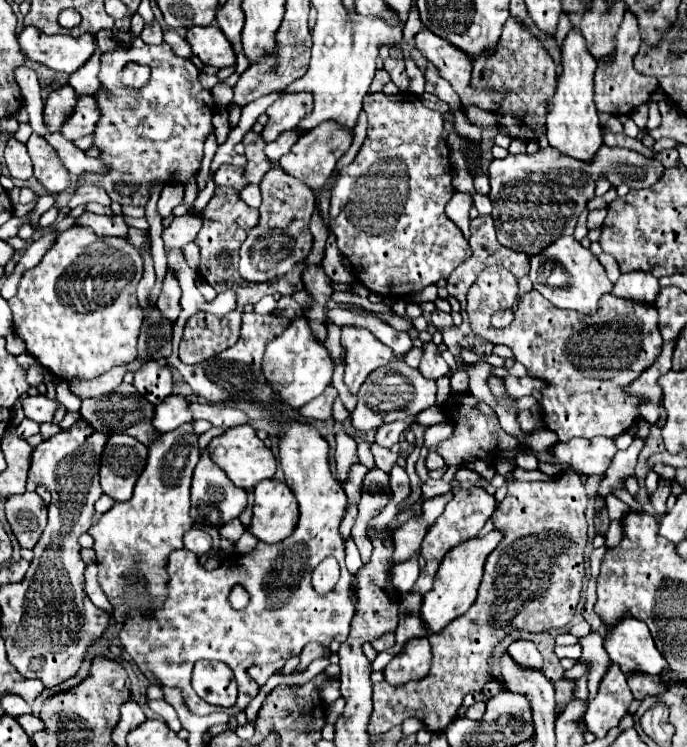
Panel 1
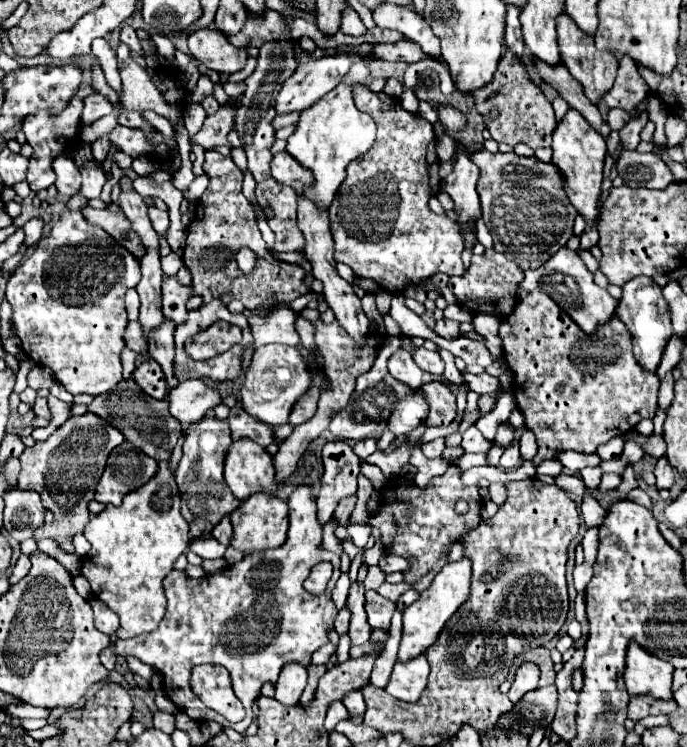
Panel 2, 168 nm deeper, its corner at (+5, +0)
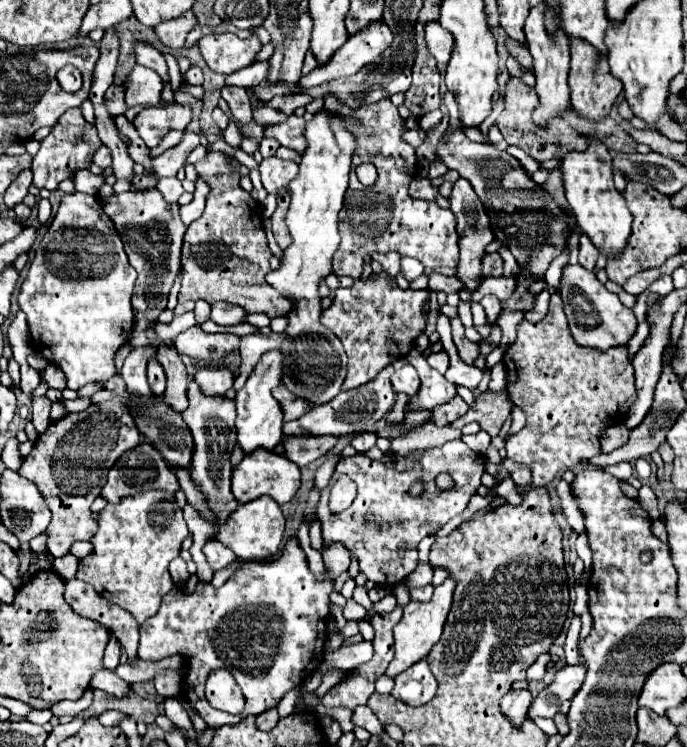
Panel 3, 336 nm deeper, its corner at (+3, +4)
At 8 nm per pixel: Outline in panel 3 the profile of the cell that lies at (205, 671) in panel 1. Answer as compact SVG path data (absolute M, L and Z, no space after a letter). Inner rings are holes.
M217 669L217 673L209 675L205 695L209 705L219 711L241 713L241 709L245 707L245 697L241 697L241 689L237 681L225 669Z

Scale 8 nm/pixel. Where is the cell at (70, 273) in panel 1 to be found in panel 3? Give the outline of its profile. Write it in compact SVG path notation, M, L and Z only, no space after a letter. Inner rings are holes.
M73 193L65 195L57 215L53 217L41 245L29 267L29 275L19 291L19 307L27 315L29 331L35 349L61 367L67 375L69 389L81 389L91 381L107 381L115 373L115 353L125 345L133 331L131 295L137 273L129 265L121 237L113 221L105 215L101 201L95 195Z

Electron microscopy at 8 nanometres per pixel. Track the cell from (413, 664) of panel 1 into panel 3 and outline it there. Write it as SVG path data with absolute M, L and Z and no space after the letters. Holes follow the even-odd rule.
M423 659L417 665L409 667L405 673L395 677L395 687L391 695L411 707L421 707L435 697L435 691L437 691L437 681L427 661Z

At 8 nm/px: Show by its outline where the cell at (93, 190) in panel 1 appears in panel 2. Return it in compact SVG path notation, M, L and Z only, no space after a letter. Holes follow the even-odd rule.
M83 169L83 185L79 189L79 195L87 197L87 199L95 199L101 195L101 187L105 183L105 175L99 169Z

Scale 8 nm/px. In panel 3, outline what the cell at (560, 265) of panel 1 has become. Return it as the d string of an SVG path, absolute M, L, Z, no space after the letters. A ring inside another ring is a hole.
M567 265L563 269L559 291L561 291L571 335L581 347L605 351L617 345L627 345L629 339L635 335L637 319L633 311L627 309L615 293L607 291L605 285L599 283L595 273L583 269L581 265Z

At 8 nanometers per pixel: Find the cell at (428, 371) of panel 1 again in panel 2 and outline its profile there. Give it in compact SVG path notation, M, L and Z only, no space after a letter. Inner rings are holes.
M439 381L421 385L421 391L429 405L427 425L449 425L455 419L455 397Z

